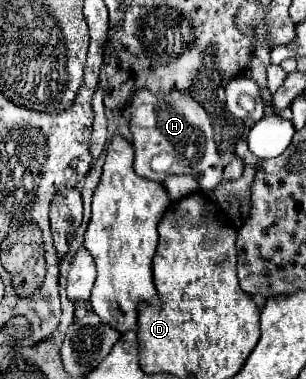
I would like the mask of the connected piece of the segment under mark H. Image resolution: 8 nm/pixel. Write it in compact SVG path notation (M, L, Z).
M140 88L130 102L130 132L132 132L132 146L134 146L134 170L140 176L146 176L156 182L164 182L168 174L192 174L198 178L202 190L212 192L220 184L226 184L228 180L224 178L224 166L222 160L216 152L214 144L214 128L210 124L210 118L206 110L186 92L172 90L158 98L154 92L148 88Z

